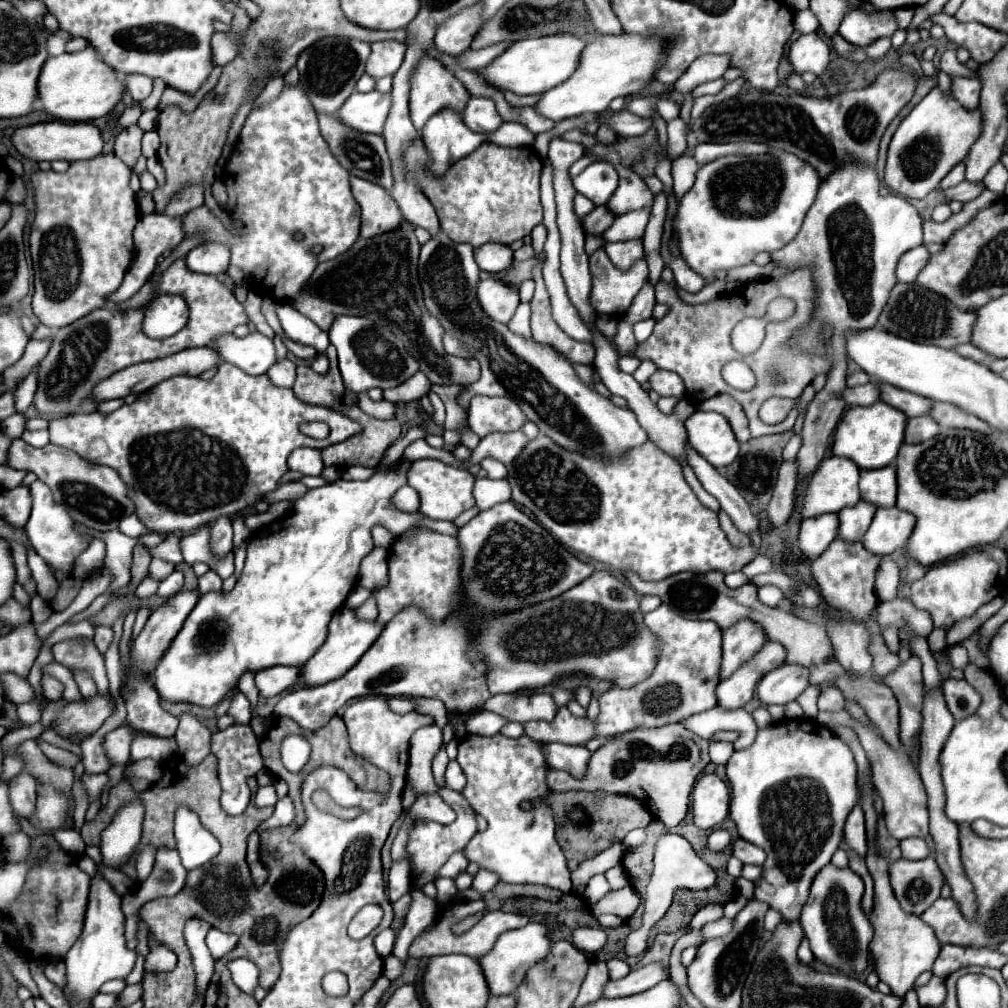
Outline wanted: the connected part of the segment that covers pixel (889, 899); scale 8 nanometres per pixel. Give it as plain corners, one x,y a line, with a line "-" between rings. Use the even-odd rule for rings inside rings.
869,843
869,851
867,851
867,867
875,881
875,905
869,915
871,925
875,929
875,937
869,945
869,949
873,953
873,965
875,965
875,969
879,969
879,979
891,987
891,995
903,997
909,989
913,989
915,979
923,971
933,969
933,963
939,955
941,945
939,945
933,929
927,923
923,923
915,915
903,913
903,909
899,907
899,901
895,901
895,895
891,893
891,885
889,885
889,877
887,877
887,859
879,857
871,843

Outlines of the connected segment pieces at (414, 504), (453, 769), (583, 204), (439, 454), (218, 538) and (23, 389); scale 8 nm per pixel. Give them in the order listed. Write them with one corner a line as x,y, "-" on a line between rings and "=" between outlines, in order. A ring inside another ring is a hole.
405,485
393,495
393,505
403,512
417,512
420,506
419,495
415,489
=
451,761
451,763
447,765
445,781
447,781
447,787
451,787
451,789
455,789
455,791
461,791
461,789
465,787
467,777
465,777
465,773
461,771
461,767
459,767
457,761
=
575,195
573,203
575,203
575,213
577,213
579,217
583,217
583,215
591,213
591,209
595,207
595,205
593,205
587,197
583,197
583,195
=
419,439
419,441
411,443
403,453
405,453
405,457
411,459
411,461
415,461
415,459
432,458
441,460
446,464
453,465
454,467
465,467
465,465
461,465
451,453
446,452
443,449
433,449
433,447
429,447
425,439
=
219,517
219,521
215,521
211,525
211,553
215,557
223,557
233,549
233,529
231,529
231,519
229,517
=
33,369
33,373
15,389
15,411
17,413
25,413
25,409
33,401
35,389
37,389
37,369

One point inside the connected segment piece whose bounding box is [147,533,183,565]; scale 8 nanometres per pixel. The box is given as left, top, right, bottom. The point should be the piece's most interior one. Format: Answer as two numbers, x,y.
169,551

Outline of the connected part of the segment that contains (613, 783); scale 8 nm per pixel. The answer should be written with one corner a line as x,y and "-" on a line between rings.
667,725
667,727
659,727
659,729
635,729
635,731
623,733
619,739
605,741
605,745
601,745
593,753
593,757
589,761
587,775
583,779
575,779
567,771
555,771
553,769
553,771
549,771
547,783
549,783
553,793
565,793
565,791
603,791
603,793
631,795
631,797
639,799
641,803
651,801
653,817
663,821
667,827
675,827
677,823
681,823
685,819
685,815
689,811
689,795
693,791
697,775
709,763
709,755
707,755
705,743
709,745
709,741
703,741
703,763
701,763
699,745
695,743
695,735
691,731
687,731
685,727
681,727
681,725

